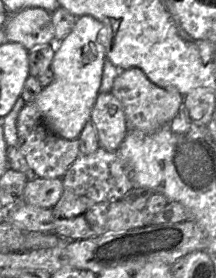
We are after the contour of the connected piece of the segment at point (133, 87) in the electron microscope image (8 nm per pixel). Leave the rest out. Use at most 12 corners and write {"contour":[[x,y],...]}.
{"contour":[[139,68],[120,70],[110,91],[128,130],[169,125],[184,96]]}

